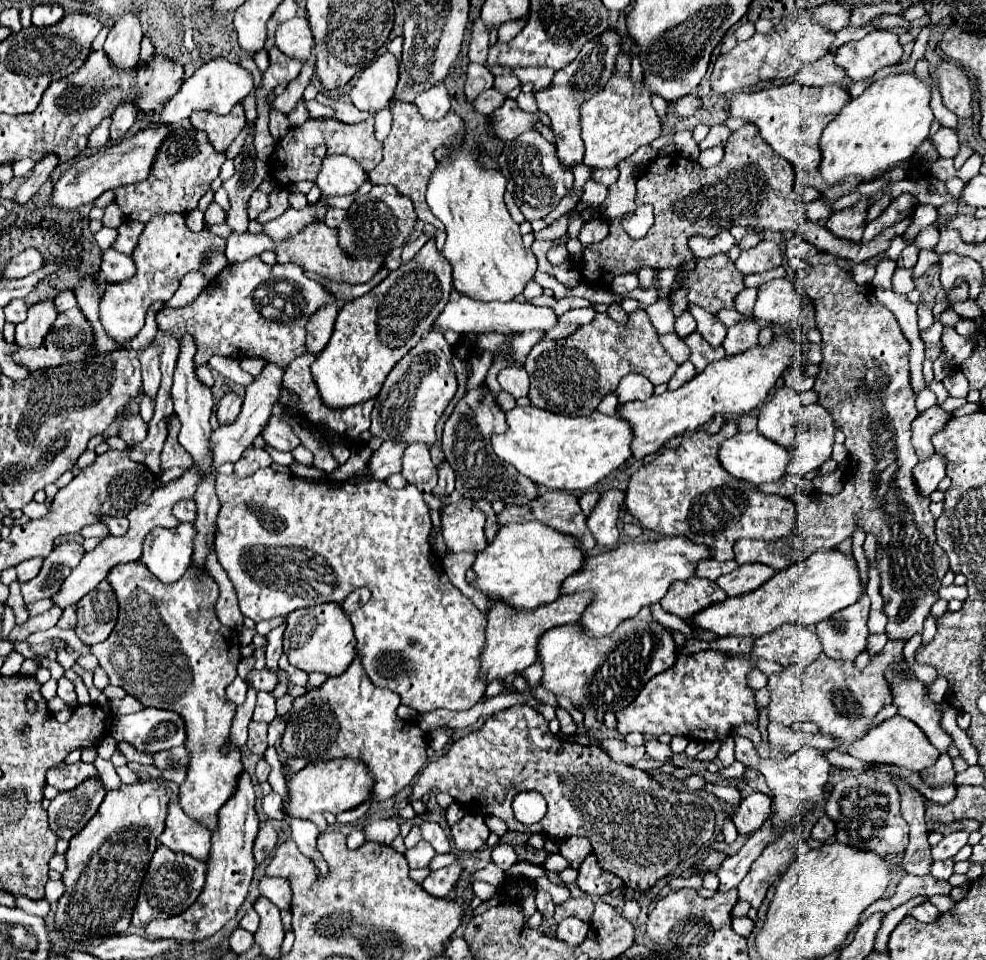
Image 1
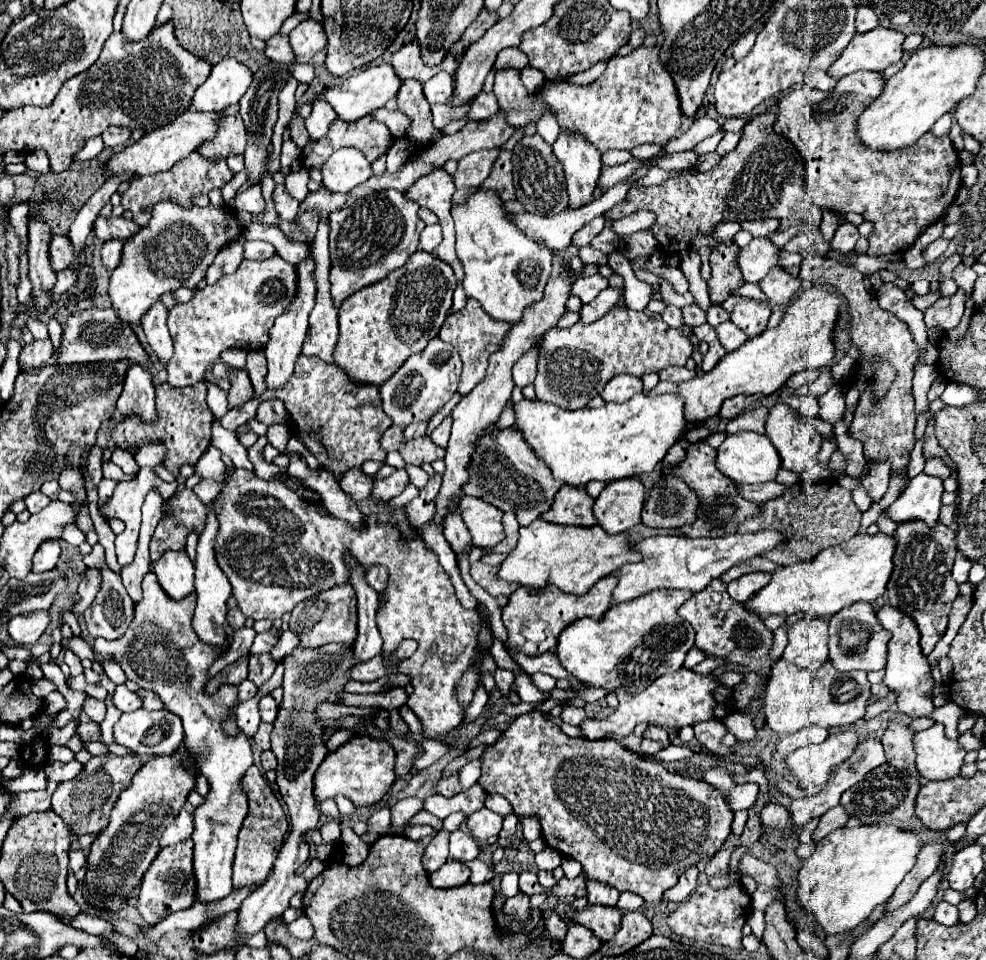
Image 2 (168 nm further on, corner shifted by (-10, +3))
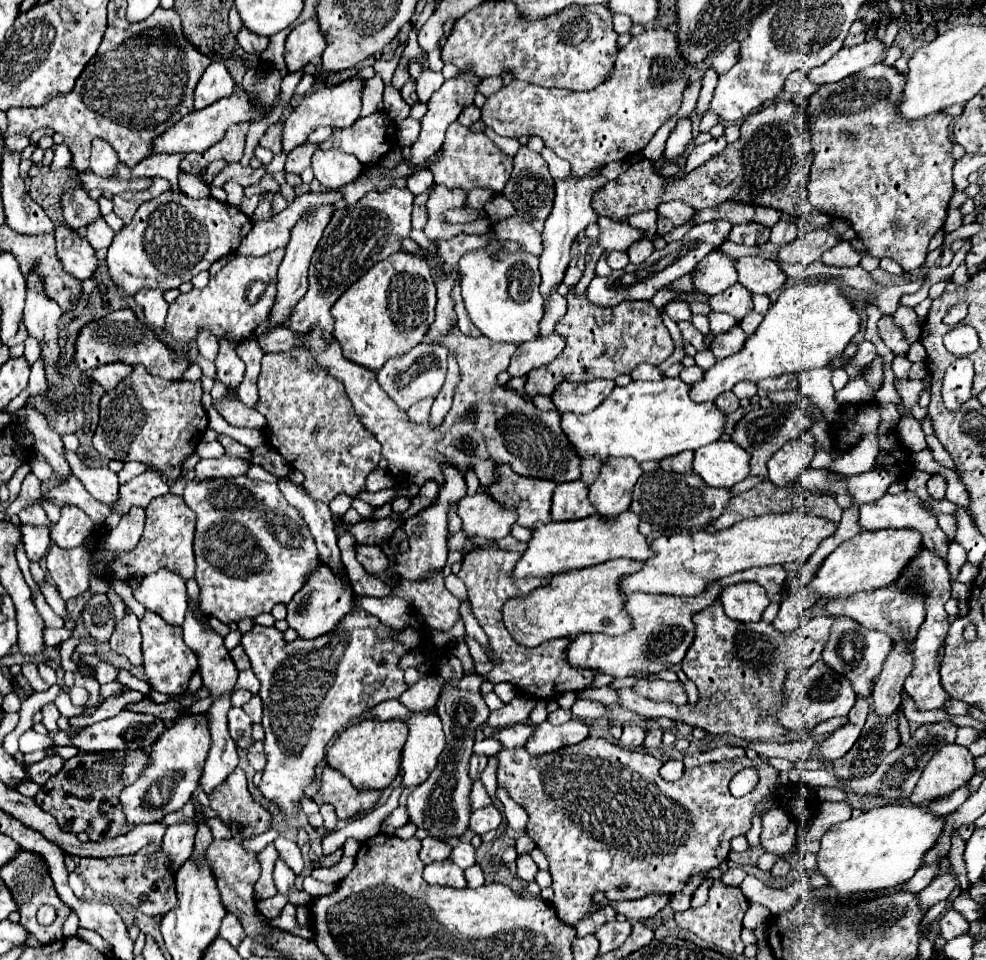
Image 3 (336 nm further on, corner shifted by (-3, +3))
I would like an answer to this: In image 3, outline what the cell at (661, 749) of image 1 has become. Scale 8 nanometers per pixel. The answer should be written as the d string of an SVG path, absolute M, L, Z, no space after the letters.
M628 724L624 726L624 734L620 738L620 744L626 746L626 748L640 748L642 742L646 738L646 732L640 728L640 726L634 726L634 724Z

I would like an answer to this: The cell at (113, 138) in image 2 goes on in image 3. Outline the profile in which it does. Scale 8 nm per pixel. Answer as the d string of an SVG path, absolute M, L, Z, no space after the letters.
M94 140L92 142L92 156L90 156L90 172L102 178L112 178L118 166L116 150L106 140Z

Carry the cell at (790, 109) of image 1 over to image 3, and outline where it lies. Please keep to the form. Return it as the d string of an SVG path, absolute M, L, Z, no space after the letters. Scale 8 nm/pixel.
M872 64L864 72L836 84L824 84L812 94L812 102L806 108L814 150L808 192L814 208L848 220L872 256L888 256L904 270L914 270L926 260L932 236L944 226L948 202L954 194L952 166L956 160L952 158L954 144L948 130L954 116L940 110L916 120L902 118L898 106L906 84L904 78L892 66Z

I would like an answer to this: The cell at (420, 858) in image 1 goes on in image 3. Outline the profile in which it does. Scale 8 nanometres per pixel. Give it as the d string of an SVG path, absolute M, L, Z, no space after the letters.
M428 836L428 838L422 840L422 848L420 848L418 856L424 864L430 864L430 862L438 862L438 860L448 860L450 852L452 852L450 844L440 842L440 840L432 840Z

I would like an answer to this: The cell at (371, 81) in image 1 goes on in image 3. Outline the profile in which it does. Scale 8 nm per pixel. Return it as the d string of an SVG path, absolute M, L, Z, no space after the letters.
M344 80L342 84L336 86L324 86L308 96L304 96L304 100L300 102L298 108L292 110L292 114L288 116L288 120L284 120L284 130L282 130L282 152L288 154L294 148L302 146L310 132L314 132L318 126L332 126L332 128L348 128L358 120L360 114L360 106L362 106L362 80Z

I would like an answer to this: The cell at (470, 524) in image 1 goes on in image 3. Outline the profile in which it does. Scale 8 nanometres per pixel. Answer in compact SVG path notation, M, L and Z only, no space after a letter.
M486 492L464 496L460 500L458 514L464 522L462 530L466 534L478 534L492 540L500 540L508 536L512 524L516 522L516 512L498 504Z

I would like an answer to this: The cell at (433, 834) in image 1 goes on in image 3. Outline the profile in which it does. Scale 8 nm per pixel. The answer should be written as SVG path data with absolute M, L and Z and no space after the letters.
M460 842L454 850L452 850L452 856L450 856L462 870L466 870L466 868L470 868L470 866L474 866L476 864L476 860L474 860L474 848L470 846L470 844L466 844L466 842Z

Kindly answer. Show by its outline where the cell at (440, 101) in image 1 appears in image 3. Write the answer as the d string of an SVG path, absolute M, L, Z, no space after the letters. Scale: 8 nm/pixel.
M428 70L428 72L420 74L416 84L418 84L418 98L420 98L420 102L428 102L430 96L436 90L440 90L440 86L444 84L444 76L442 76L442 72L430 72Z

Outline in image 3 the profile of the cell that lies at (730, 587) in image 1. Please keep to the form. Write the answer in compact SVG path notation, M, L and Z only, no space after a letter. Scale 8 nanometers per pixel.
M734 584L724 588L720 602L728 618L738 622L758 622L764 608L770 604L764 588L760 584Z

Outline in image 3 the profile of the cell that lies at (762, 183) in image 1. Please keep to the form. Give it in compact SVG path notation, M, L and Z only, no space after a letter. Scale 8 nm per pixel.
M790 100L774 102L772 106L748 116L744 120L744 124L740 126L740 138L736 142L728 144L718 156L710 158L708 162L704 162L702 166L692 170L686 178L682 178L682 180L662 178L654 172L654 166L648 160L640 160L640 162L634 162L616 180L608 182L600 192L596 192L592 198L591 206L597 216L602 214L602 216L616 221L623 217L629 217L630 210L650 210L650 208L656 208L658 204L670 202L670 200L682 200L682 202L690 204L694 210L716 208L718 204L722 204L726 200L738 200L738 202L746 202L746 204L750 202L754 206L778 208L784 214L792 214L796 218L810 222L816 228L822 228L822 226L826 226L826 222L830 222L830 218L826 218L826 214L822 214L808 202L806 186L808 186L810 166L812 166L812 146L810 146L810 132L806 130L806 122L804 122L804 134L798 128L802 116L804 116L804 110L800 106L796 106L794 102L790 102Z

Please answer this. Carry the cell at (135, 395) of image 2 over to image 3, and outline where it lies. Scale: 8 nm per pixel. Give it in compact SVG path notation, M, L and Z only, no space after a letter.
M104 364L104 366L98 366L94 372L92 372L92 378L94 382L98 382L104 390L112 390L116 388L116 384L120 380L124 380L124 376L128 376L128 372L132 372L132 366L128 364Z

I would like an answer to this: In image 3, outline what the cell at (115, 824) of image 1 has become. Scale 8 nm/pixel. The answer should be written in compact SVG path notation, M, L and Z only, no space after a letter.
M186 714L180 716L172 726L168 726L156 744L152 744L150 760L152 764L144 774L120 794L124 804L124 814L132 824L152 824L166 814L184 806L194 790L198 788L198 778L204 768L204 760L210 750L210 728L206 714Z

